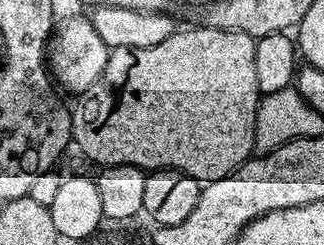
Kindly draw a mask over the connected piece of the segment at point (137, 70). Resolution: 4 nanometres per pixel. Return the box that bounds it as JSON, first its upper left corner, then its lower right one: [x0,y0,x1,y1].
[71,30,261,184]

